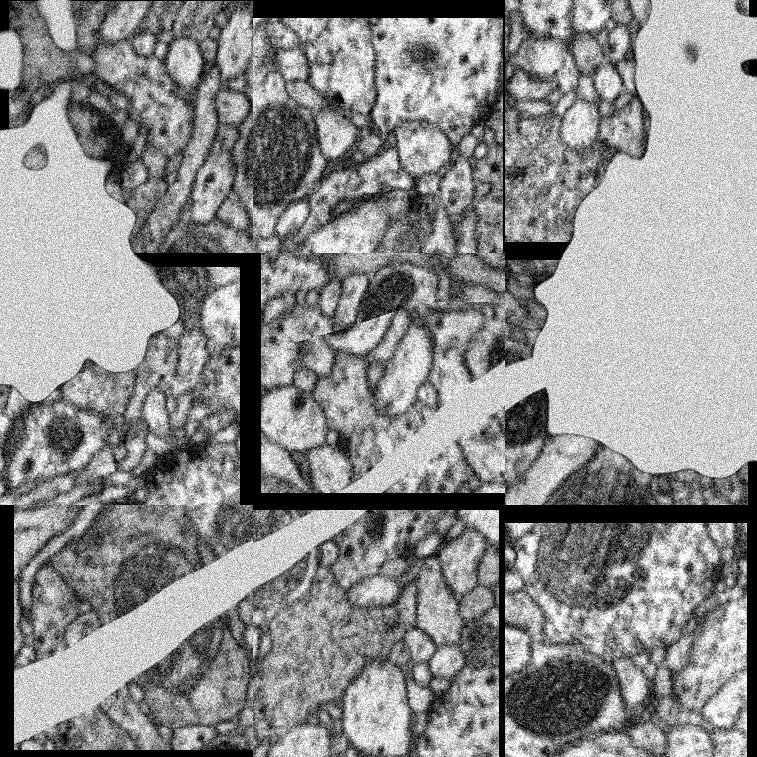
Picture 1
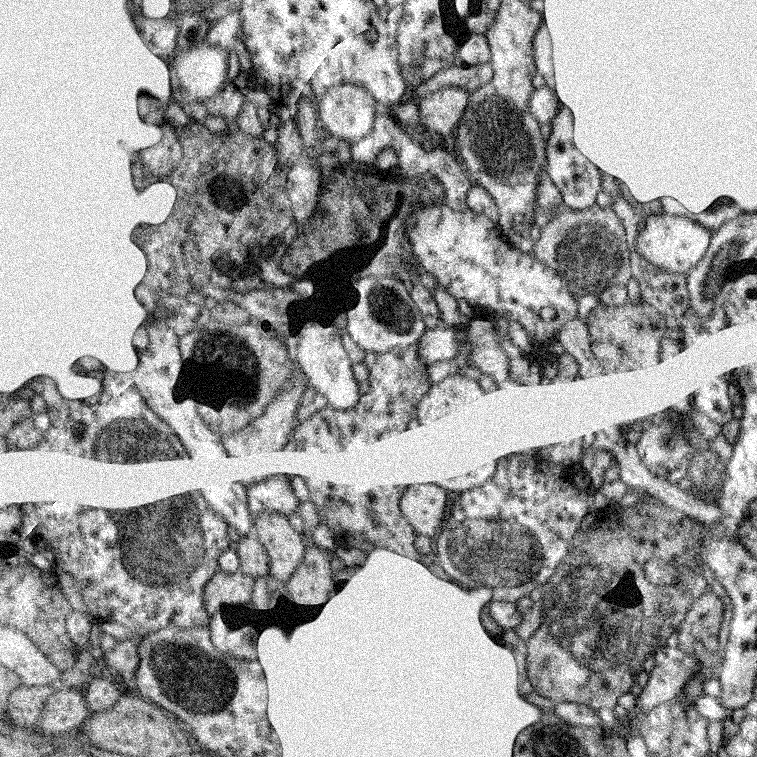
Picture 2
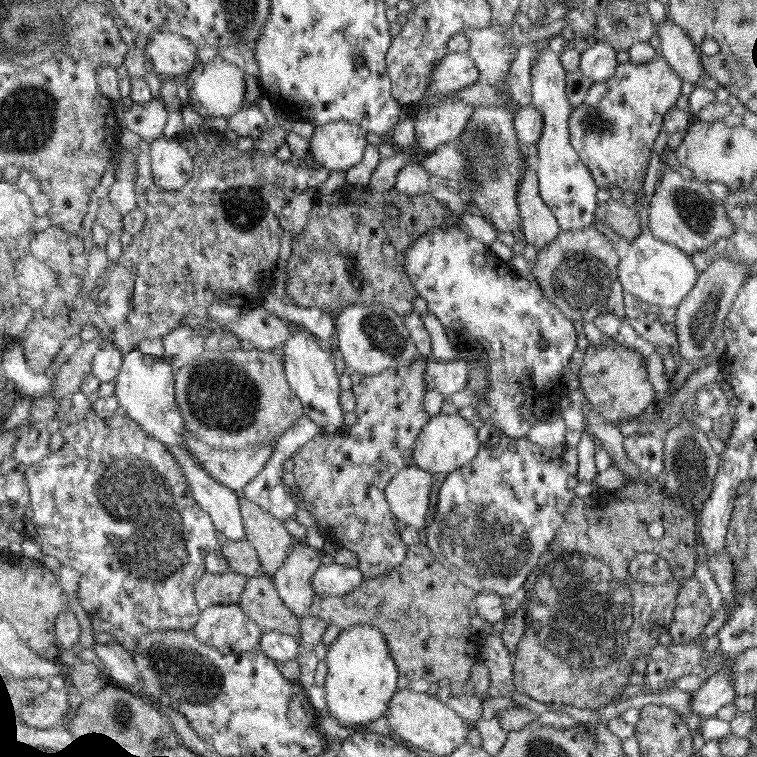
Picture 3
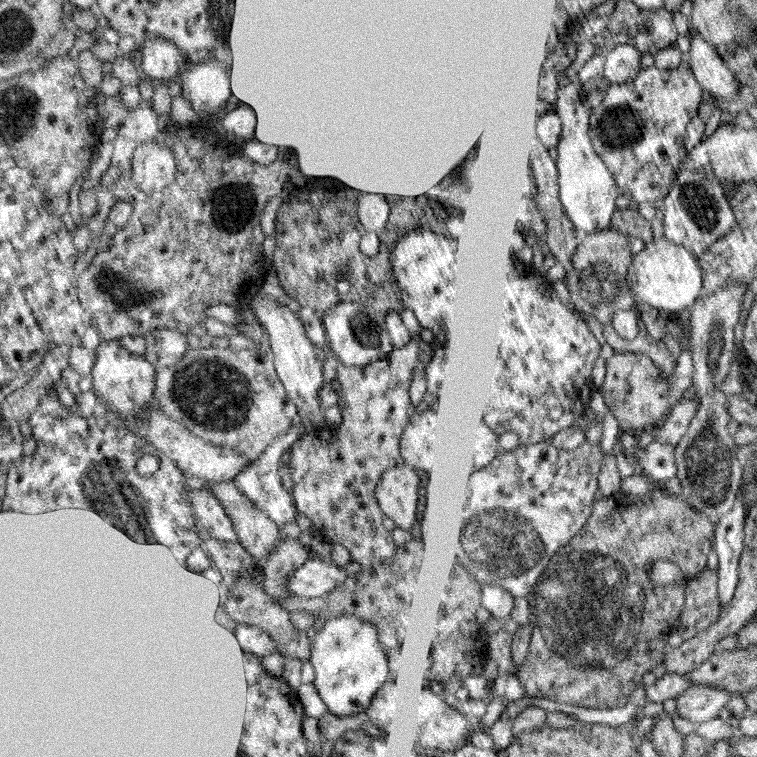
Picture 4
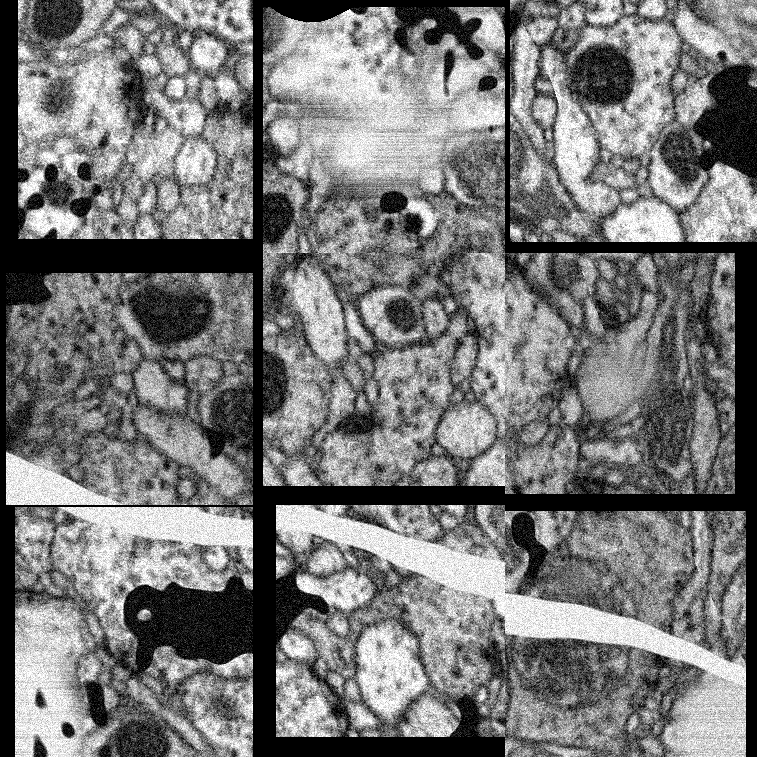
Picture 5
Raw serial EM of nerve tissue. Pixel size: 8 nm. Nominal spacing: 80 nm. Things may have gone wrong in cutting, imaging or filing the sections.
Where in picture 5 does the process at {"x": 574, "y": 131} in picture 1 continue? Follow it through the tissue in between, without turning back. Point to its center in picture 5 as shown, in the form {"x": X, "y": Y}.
{"x": 197, "y": 164}

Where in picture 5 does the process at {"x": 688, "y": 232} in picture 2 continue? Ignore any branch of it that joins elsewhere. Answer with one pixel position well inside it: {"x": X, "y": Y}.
{"x": 651, "y": 231}

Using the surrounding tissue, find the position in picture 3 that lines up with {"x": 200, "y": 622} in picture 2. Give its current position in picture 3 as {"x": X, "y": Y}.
{"x": 187, "y": 618}

